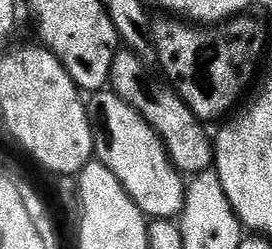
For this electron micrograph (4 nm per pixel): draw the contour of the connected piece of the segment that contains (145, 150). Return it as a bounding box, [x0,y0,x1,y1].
[86,90,186,220]

